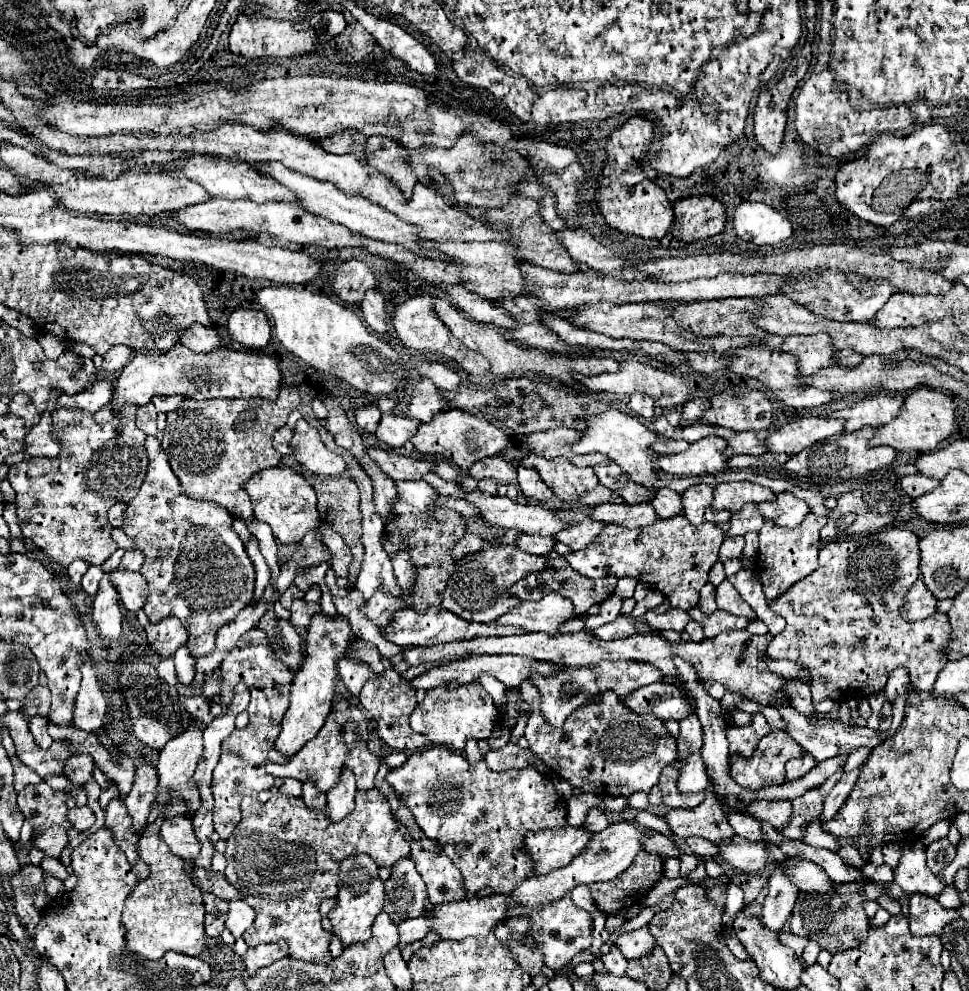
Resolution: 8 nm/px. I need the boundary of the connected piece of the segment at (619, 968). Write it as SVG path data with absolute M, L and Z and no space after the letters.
M617 945L611 947L611 951L607 955L601 957L605 969L613 975L625 975L625 969L627 969L627 959L621 955L621 951L617 949Z

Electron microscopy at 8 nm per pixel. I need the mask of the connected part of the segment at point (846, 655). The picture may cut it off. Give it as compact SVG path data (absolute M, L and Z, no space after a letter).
M893 527L851 541L827 543L819 551L819 567L785 591L785 595L769 601L769 607L787 621L787 627L773 637L767 655L771 659L801 661L809 667L815 705L827 697L833 701L851 699L851 695L859 697L861 693L863 697L871 697L885 687L889 673L897 667L905 667L911 673L915 689L931 691L939 671L947 663L943 647L949 643L951 627L947 615L933 615L917 623L907 623L899 615L903 597L919 575L919 539L911 531Z

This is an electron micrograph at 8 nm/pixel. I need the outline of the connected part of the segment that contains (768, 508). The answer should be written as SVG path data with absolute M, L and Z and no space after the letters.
M779 493L775 501L765 501L765 503L759 503L757 507L763 519L789 529L797 527L809 513L809 505L797 499L793 493Z

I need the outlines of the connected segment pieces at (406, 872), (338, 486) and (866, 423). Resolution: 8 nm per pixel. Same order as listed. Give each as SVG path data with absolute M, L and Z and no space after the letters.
M409 857L393 865L391 877L385 881L385 907L383 911L393 917L393 923L419 917L427 909L427 887Z
M329 477L315 485L315 493L317 493L317 509L321 515L321 521L331 525L333 531L337 531L345 539L345 543L351 547L353 561L349 565L349 587L353 587L357 579L357 571L361 571L361 559L365 555L365 547L361 543L361 511L359 511L357 485L349 477Z
M879 393L875 397L867 397L855 403L849 409L835 411L831 417L845 419L845 431L857 431L863 427L879 427L897 417L903 403L901 393Z

